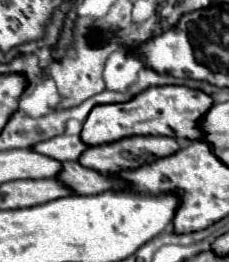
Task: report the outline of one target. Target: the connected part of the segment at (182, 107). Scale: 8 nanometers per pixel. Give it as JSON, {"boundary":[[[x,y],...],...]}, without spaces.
{"boundary":[[[155,86],[139,92],[129,102],[121,104],[99,104],[95,106],[89,116],[83,122],[81,140],[87,146],[97,144],[109,144],[127,136],[171,136],[171,138],[189,138],[199,140],[203,134],[197,126],[197,122],[205,116],[205,112],[211,108],[213,100],[201,92],[191,90],[185,86]]]}

